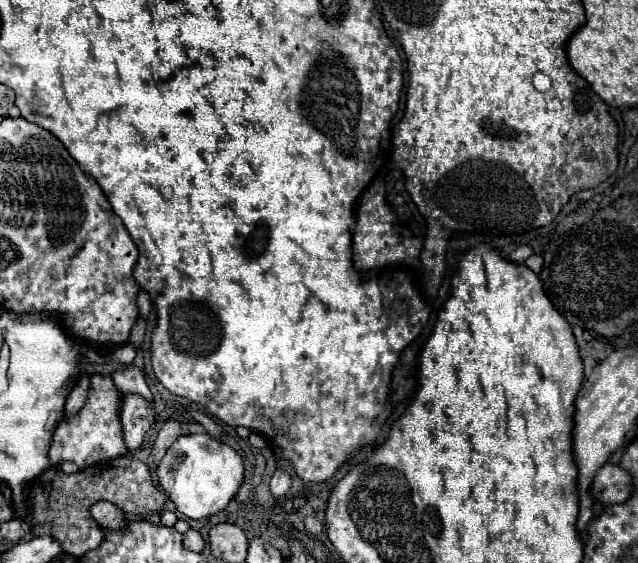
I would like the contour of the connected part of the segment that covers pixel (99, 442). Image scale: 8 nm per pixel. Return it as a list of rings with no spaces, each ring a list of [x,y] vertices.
[[[91,376],[91,396],[87,396],[87,404],[77,412],[77,416],[67,418],[67,422],[59,422],[57,430],[53,432],[49,450],[53,466],[61,464],[63,460],[73,460],[79,468],[85,468],[95,462],[127,454],[127,446],[123,444],[123,426],[119,424],[119,396],[123,394],[115,388],[109,376]]]

